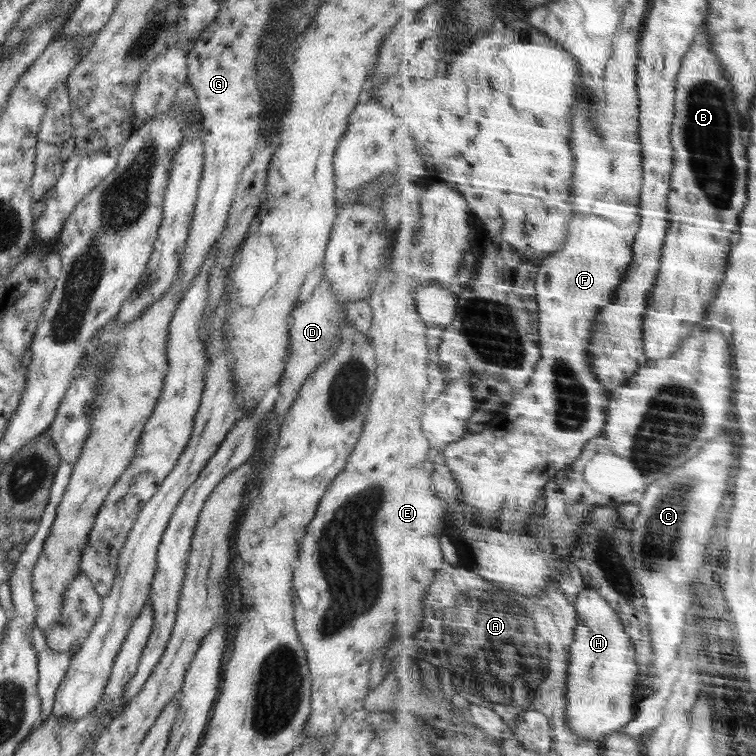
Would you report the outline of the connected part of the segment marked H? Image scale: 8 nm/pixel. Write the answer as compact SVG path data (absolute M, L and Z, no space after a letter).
M588 588L578 596L575 605L580 615L576 642L572 648L568 682L570 727L588 741L604 742L605 736L622 732L635 717L636 680L640 675L637 650L618 611L598 589Z

